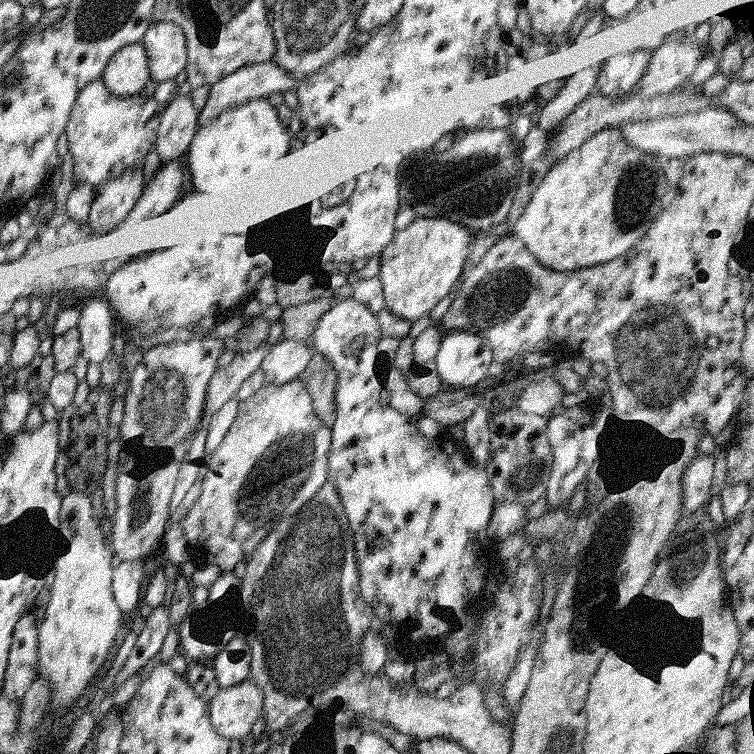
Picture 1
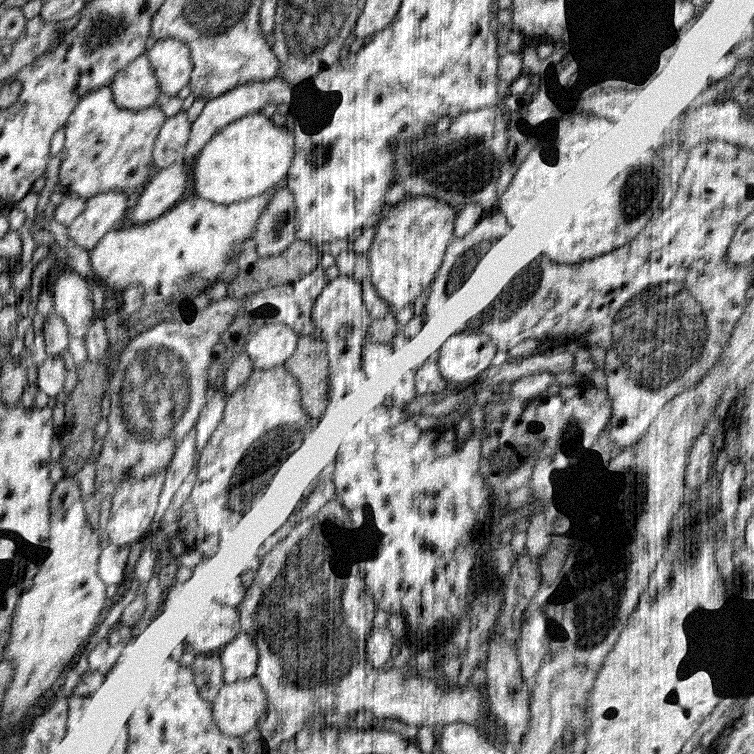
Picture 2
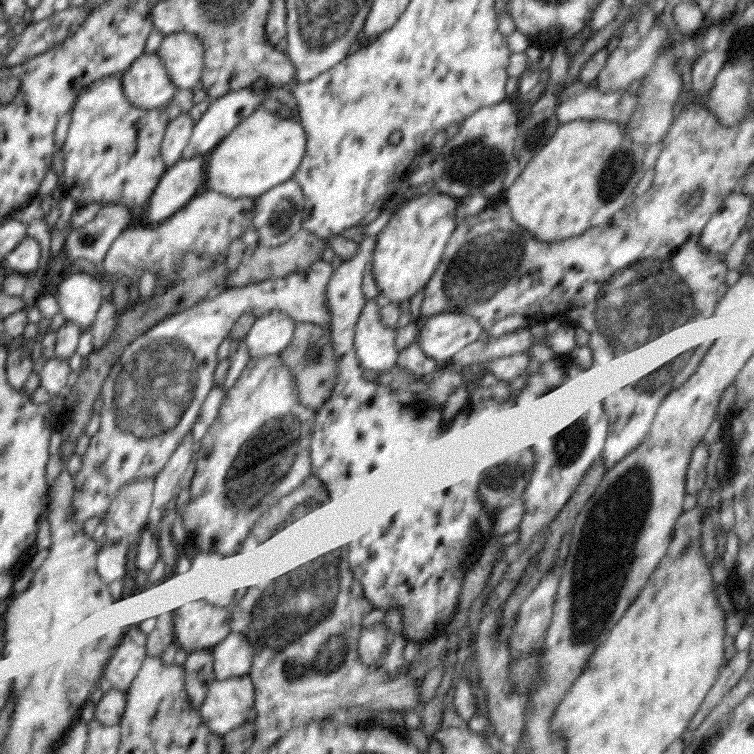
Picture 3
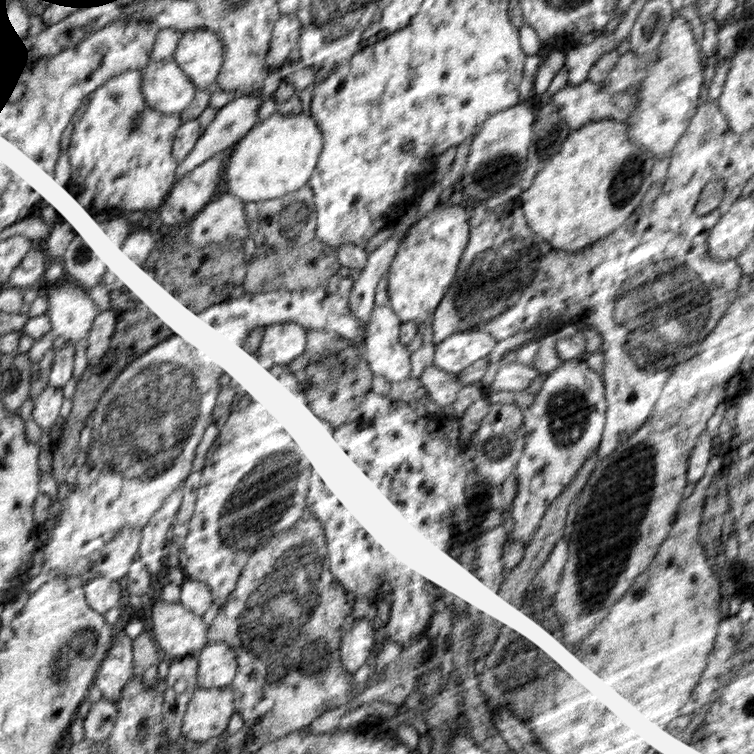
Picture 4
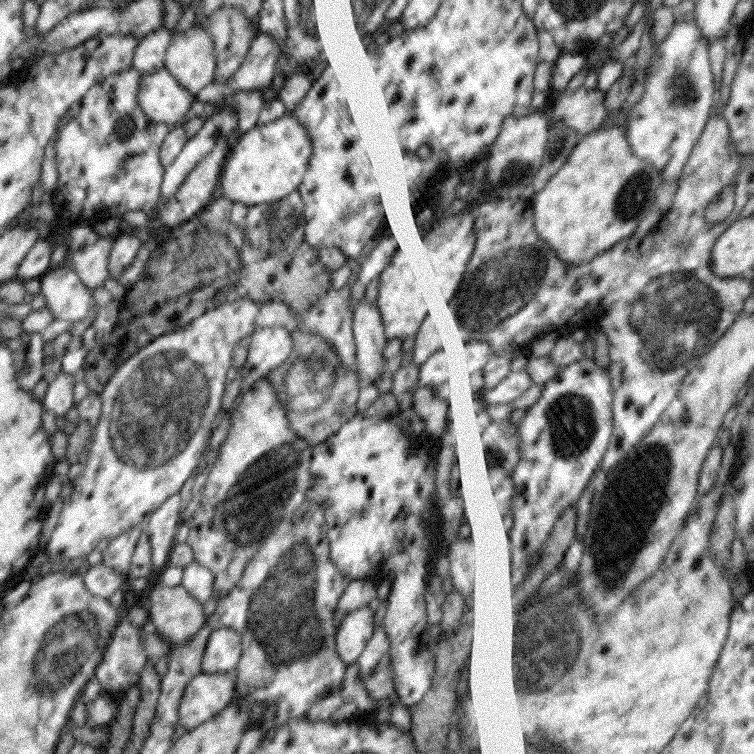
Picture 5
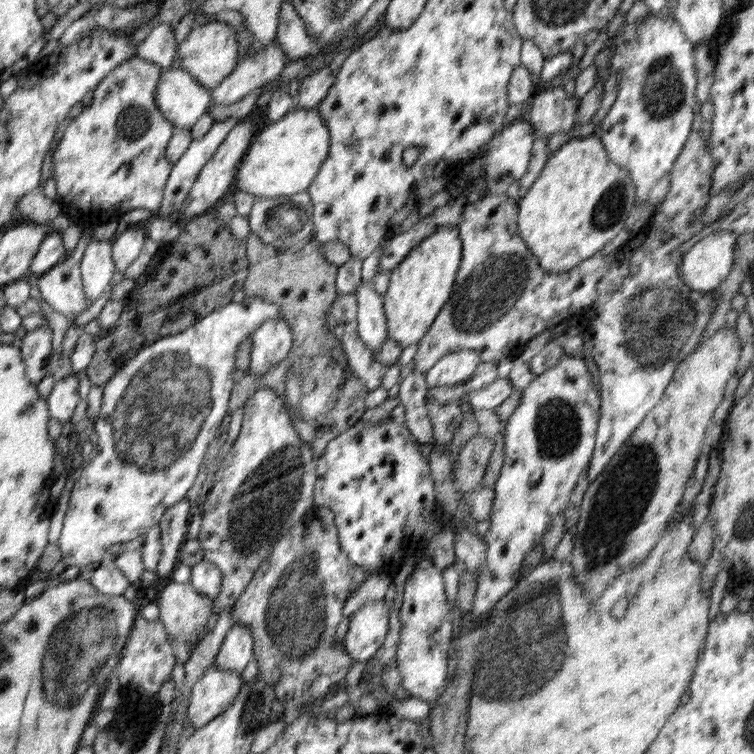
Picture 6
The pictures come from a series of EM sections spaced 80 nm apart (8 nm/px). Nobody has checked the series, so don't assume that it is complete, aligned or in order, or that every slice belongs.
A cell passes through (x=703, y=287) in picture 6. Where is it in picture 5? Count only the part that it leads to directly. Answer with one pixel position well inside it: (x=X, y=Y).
(x=736, y=253)

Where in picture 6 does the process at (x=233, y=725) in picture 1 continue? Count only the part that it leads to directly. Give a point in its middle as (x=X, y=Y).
(x=214, y=692)

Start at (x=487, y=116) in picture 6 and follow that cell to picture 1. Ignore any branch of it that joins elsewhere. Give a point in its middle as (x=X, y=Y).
(x=443, y=50)

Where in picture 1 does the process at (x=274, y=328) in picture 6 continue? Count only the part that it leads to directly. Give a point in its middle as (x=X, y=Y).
(x=286, y=362)

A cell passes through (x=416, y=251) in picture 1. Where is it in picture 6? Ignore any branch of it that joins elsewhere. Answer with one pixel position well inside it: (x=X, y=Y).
(x=418, y=290)

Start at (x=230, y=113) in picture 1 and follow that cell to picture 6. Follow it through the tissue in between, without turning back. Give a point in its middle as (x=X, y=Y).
(x=284, y=159)

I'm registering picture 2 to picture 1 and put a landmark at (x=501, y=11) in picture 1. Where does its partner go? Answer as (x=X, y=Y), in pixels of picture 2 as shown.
(x=494, y=12)

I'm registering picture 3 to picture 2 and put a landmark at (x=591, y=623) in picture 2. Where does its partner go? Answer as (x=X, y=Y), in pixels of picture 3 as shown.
(x=582, y=622)

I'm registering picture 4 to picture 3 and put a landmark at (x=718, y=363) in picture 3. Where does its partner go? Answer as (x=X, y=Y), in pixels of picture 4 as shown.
(x=721, y=346)

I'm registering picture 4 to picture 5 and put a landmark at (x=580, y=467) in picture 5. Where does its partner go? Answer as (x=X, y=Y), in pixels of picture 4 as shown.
(x=574, y=461)

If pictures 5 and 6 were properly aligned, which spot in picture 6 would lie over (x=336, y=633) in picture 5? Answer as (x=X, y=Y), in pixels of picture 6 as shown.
(x=348, y=630)

